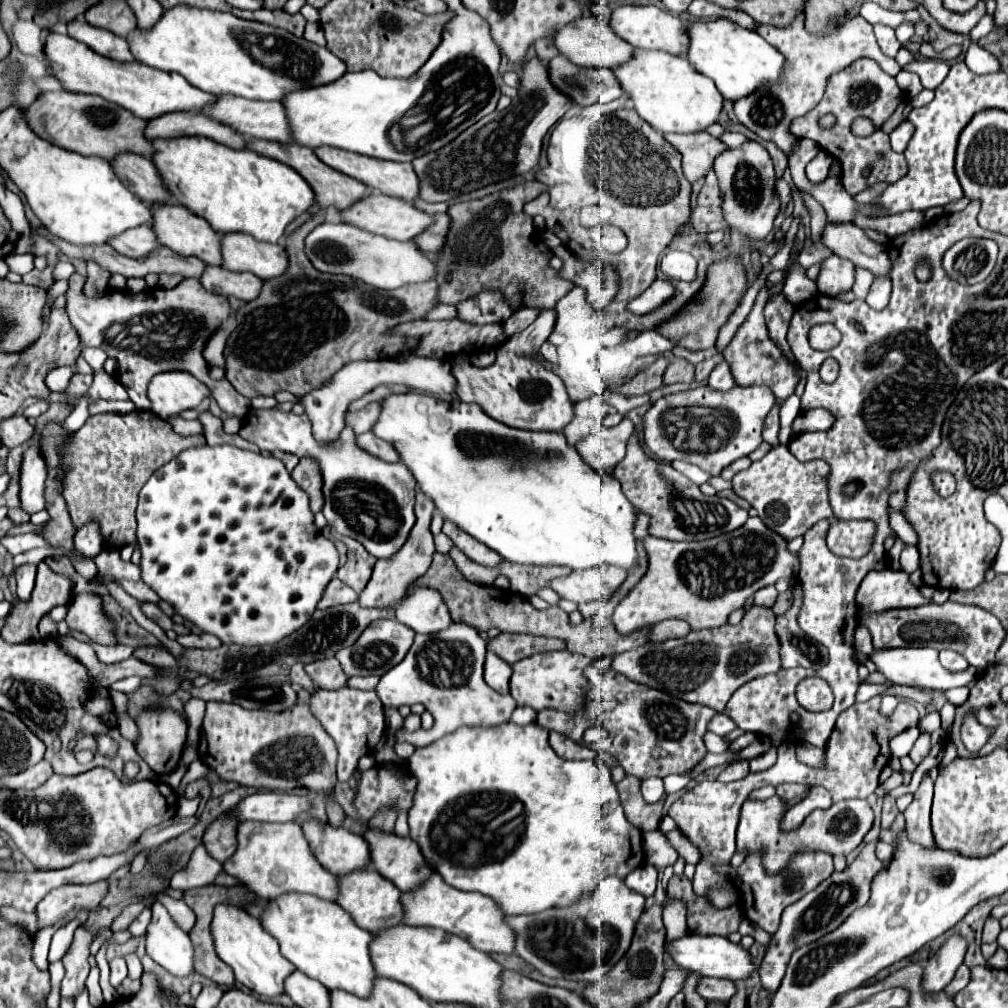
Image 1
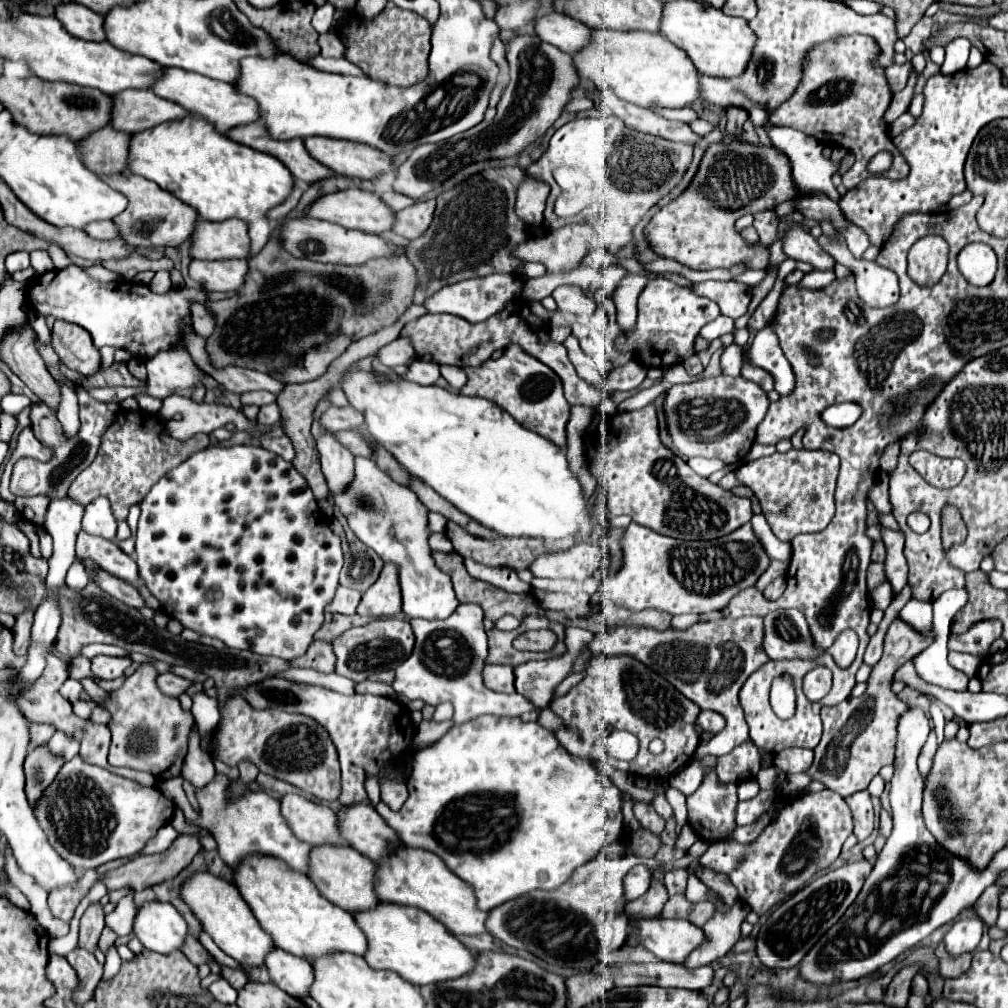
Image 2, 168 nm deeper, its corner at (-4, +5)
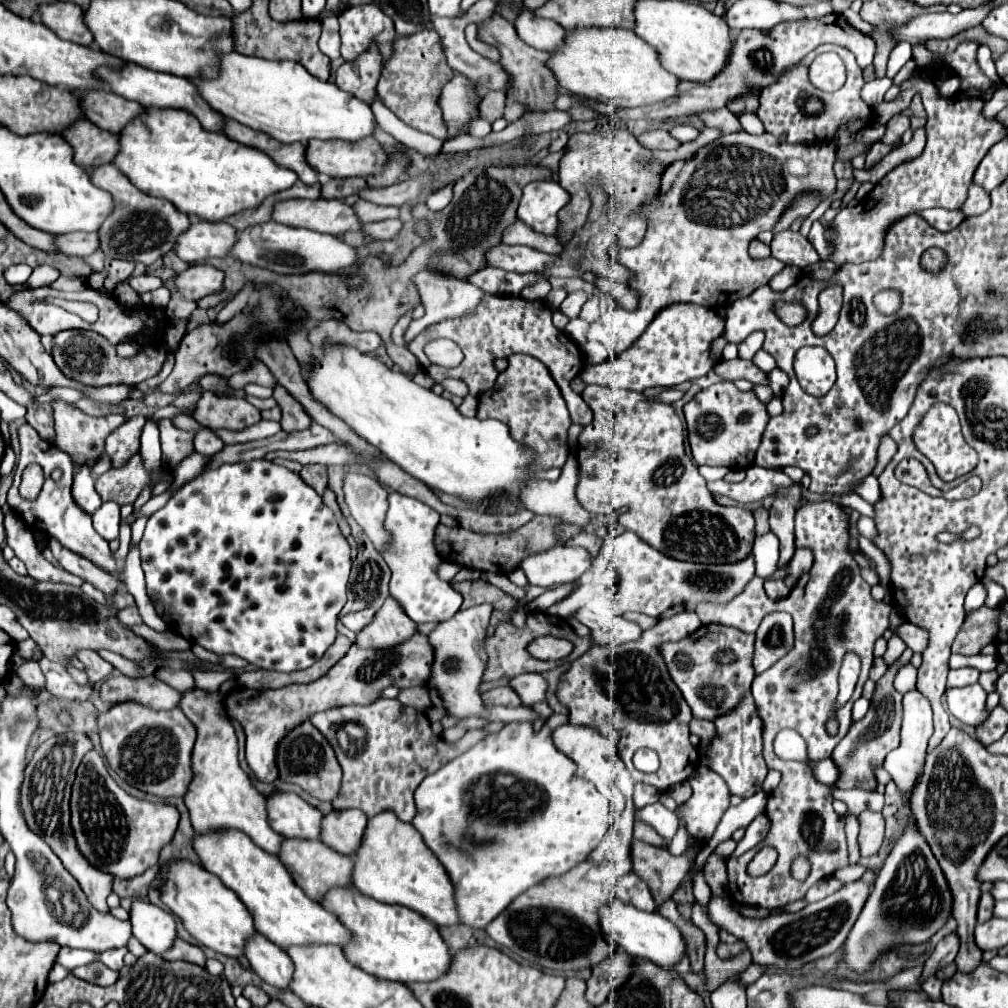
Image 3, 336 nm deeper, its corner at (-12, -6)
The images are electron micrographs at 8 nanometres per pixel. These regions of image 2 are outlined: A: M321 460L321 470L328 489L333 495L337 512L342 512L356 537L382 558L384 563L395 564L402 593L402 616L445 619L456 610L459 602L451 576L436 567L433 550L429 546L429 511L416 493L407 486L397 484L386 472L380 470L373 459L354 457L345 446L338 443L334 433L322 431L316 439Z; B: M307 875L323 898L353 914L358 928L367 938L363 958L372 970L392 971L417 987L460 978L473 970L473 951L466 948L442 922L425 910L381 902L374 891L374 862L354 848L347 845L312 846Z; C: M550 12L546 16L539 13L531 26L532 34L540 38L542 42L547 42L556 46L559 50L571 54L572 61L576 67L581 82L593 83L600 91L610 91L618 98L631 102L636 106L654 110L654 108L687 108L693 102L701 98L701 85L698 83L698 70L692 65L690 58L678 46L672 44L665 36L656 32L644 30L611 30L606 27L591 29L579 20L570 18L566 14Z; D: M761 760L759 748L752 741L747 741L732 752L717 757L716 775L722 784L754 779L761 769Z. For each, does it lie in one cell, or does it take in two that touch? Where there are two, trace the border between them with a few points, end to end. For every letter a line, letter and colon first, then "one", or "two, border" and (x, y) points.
A: two, border (355, 457), (353, 479), (348, 486), (333, 495)
B: two, border (381, 902), (375, 907), (353, 914)
C: two, border (593, 29), (592, 37), (588, 43), (571, 55)
D: one

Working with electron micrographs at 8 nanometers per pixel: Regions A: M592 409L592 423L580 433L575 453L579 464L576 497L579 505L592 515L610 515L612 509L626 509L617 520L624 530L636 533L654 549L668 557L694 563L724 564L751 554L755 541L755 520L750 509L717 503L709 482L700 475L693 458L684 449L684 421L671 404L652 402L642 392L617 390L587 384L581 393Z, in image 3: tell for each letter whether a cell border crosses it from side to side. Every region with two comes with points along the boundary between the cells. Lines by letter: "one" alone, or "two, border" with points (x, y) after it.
A: one

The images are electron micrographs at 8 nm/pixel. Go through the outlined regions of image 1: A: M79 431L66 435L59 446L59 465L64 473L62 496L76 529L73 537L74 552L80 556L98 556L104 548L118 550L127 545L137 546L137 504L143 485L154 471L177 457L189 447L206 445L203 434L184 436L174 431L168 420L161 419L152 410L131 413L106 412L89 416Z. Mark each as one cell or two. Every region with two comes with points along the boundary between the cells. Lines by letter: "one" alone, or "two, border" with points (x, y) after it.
A: two, border (76, 530), (87, 523), (94, 522), (97, 525), (105, 547)

